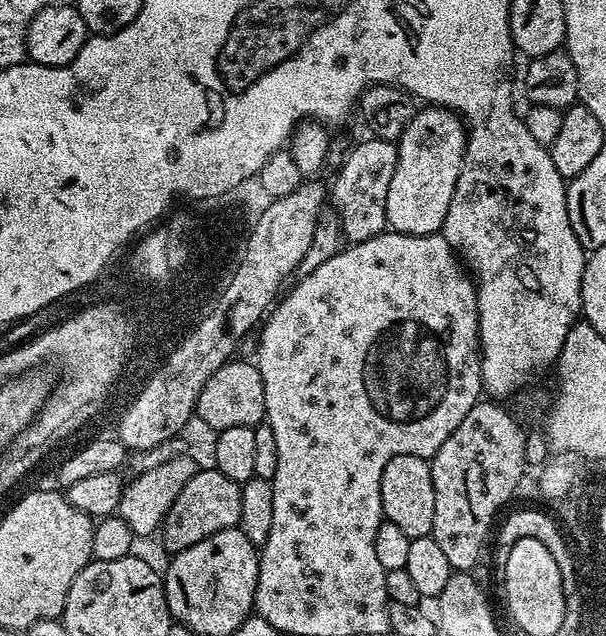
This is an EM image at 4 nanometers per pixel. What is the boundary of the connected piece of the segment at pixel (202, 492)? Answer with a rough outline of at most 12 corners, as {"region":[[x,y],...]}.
{"region":[[199,468],[160,528],[170,551],[240,519],[241,484]]}

